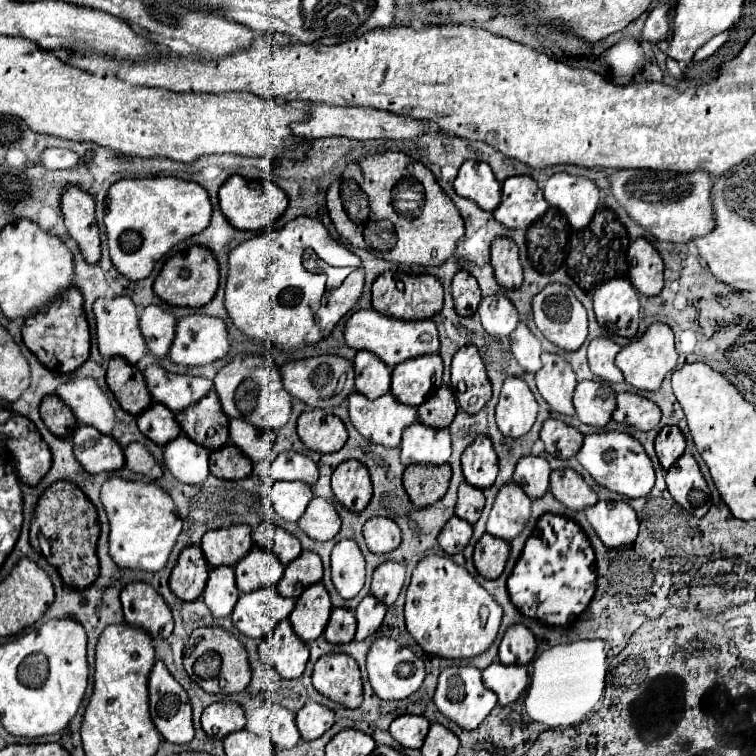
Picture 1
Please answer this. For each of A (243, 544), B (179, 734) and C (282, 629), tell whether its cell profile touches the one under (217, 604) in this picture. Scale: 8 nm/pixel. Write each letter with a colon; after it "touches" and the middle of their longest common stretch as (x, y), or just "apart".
A: touches (222, 565)
B: apart
C: apart

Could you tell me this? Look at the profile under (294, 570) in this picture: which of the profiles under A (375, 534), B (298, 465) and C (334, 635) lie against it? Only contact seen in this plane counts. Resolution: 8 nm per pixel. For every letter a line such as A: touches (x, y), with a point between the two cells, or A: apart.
A: apart
B: apart
C: apart

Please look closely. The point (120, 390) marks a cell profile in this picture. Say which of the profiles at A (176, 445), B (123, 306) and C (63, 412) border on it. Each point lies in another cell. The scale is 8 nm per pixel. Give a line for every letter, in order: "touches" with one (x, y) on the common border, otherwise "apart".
A: apart
B: touches (124, 360)
C: apart

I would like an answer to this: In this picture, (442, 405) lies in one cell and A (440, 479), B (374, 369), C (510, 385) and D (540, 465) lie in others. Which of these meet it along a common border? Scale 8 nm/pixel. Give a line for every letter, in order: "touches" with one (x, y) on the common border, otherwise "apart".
A: apart
B: apart
C: apart
D: apart

